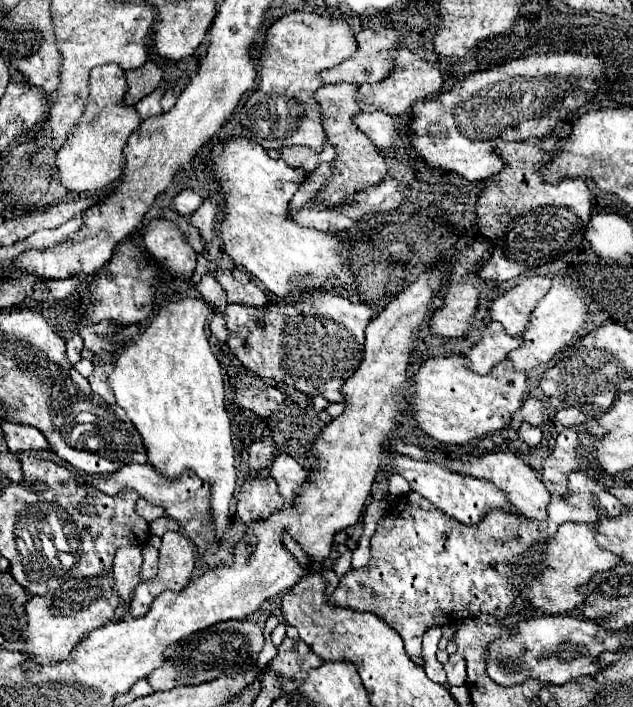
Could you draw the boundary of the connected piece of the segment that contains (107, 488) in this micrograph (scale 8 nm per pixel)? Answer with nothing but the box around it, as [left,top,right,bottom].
[83,464,235,570]

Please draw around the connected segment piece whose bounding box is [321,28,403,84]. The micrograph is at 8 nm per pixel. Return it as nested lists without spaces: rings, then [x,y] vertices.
[[[381,28],[381,30],[361,30],[357,34],[357,42],[359,42],[359,52],[341,62],[335,68],[329,68],[325,72],[321,72],[321,78],[327,84],[335,84],[335,82],[353,82],[353,84],[363,84],[363,82],[379,82],[383,80],[383,76],[389,76],[395,70],[395,60],[391,58],[391,50],[399,48],[399,42],[403,40],[403,30],[399,28]]]

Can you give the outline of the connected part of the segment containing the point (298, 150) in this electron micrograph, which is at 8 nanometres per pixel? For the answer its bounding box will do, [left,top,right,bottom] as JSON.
[271,146,319,172]

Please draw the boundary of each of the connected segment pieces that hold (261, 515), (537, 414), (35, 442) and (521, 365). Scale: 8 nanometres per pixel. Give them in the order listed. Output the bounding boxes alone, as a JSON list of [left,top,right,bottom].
[[237,478,285,528],[512,396,545,426],[1,420,49,452],[507,280,591,370]]

